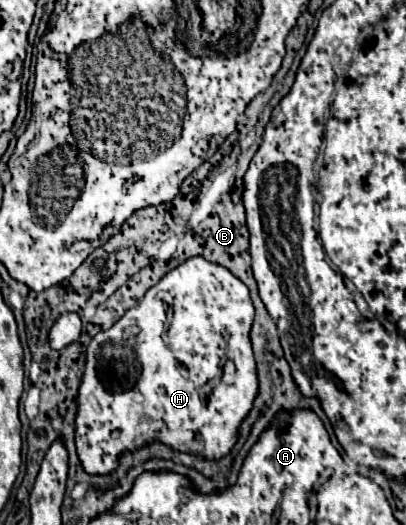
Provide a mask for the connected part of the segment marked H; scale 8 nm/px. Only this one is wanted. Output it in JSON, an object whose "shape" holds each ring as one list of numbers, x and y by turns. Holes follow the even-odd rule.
{"shape":[[192,257,186,263,172,269,170,273,166,273,152,289,148,289,148,293,142,297,142,301,136,307,126,311,126,315,116,325,112,325,106,331,100,331,96,337,92,337,92,341,88,345,86,373,82,377,82,385,80,385,78,415,76,415,76,449,78,449,78,457,82,461,82,467,88,473,110,473,116,469,118,455,122,451,132,451,152,439,160,439,162,443,170,445,172,449,178,449,184,453,198,453,208,459,220,459,226,453,230,453,230,449,238,437,238,427,240,427,242,419,248,415,248,411,252,409,252,401,258,393,258,375,256,375,256,363,254,363,252,345,250,345,252,321,254,321,254,307,250,301,248,287,240,279,236,279,228,269,224,269,222,265,212,265,204,257],[114,375,116,375,116,389,114,387,110,389,104,385,104,381,114,379]]}

